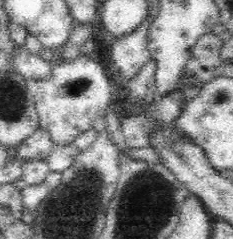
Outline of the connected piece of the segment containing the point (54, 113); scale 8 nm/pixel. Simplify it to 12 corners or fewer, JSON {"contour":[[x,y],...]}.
{"contour":[[91,55],[24,79],[55,144],[72,141],[111,104]]}

